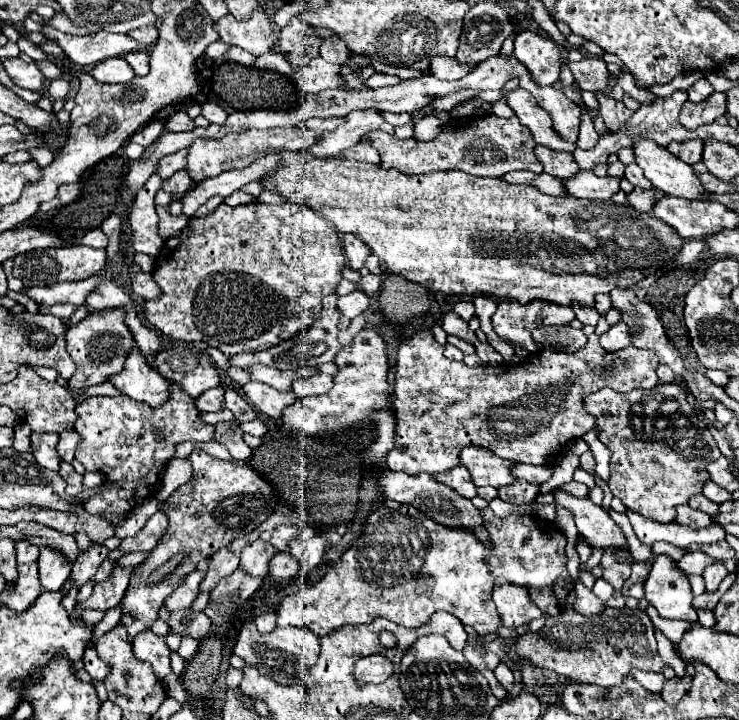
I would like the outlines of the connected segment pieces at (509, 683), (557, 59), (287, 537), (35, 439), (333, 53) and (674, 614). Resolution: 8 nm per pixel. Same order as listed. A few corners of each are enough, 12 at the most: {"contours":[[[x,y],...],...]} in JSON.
{"contours":[[[496,666],[494,676],[508,692],[514,686],[510,666]],[[532,30],[514,38],[514,56],[538,86],[560,76],[556,42]],[[276,526],[260,538],[288,552],[288,542],[300,532],[298,526]],[[32,432],[36,462],[58,472],[58,434]],[[338,34],[322,38],[320,56],[346,64],[346,42]],[[658,554],[644,582],[662,618],[696,620],[688,576]]]}

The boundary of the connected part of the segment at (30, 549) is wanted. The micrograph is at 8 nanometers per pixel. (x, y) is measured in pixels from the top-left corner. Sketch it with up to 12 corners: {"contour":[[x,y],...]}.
{"contour":[[20,540],[16,544],[18,564],[36,562],[38,548]]}

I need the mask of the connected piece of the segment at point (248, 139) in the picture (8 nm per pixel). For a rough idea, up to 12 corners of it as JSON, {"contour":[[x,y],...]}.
{"contour":[[246,130],[188,146],[192,184],[280,150],[308,149],[314,131]]}

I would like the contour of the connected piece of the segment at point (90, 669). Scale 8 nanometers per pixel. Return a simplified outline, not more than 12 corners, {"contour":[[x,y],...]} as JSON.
{"contour":[[86,648],[82,662],[94,680],[106,678],[108,666],[94,648]]}

